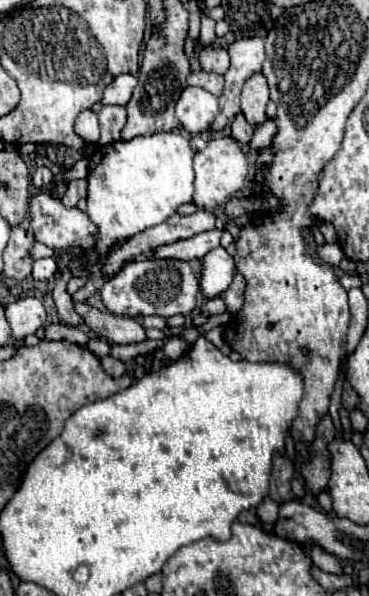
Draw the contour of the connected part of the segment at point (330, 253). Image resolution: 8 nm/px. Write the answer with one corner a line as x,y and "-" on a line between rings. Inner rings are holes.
324,244
324,246
318,246
316,254
318,254
318,258
320,258
322,262
326,262
326,264
330,264
330,266
338,266
340,260
344,258
344,252
340,250
338,244

